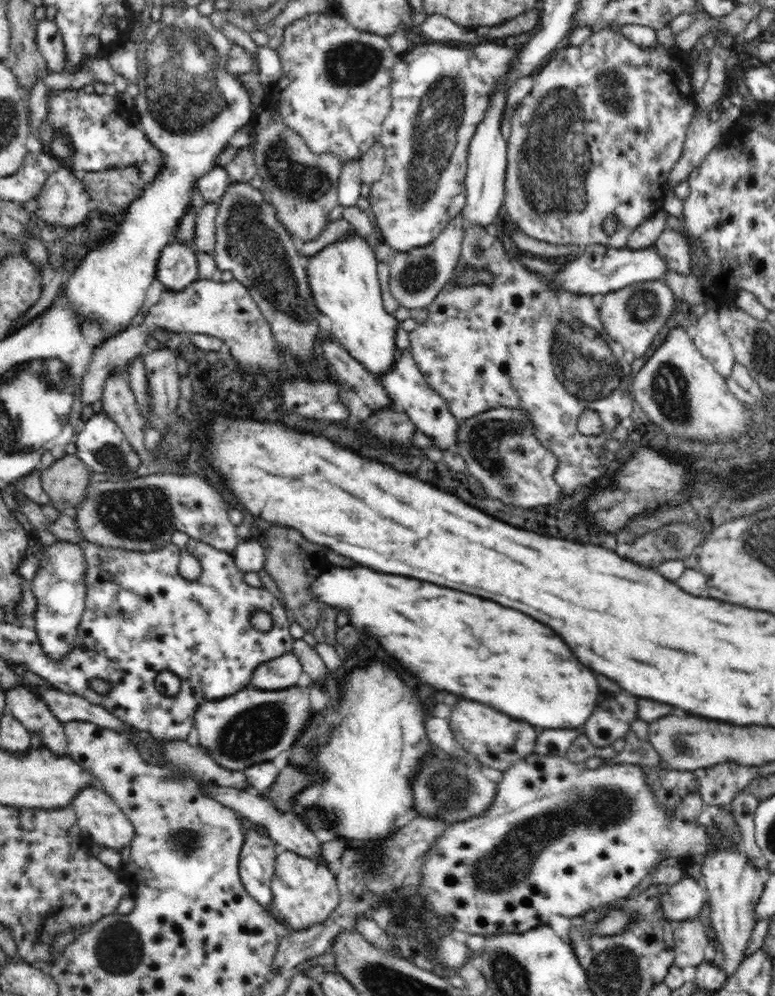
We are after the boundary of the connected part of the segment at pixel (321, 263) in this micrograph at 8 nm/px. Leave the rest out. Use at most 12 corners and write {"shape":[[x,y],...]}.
{"shape":[[352,233],[307,264],[331,334],[374,378],[399,351],[372,246]]}

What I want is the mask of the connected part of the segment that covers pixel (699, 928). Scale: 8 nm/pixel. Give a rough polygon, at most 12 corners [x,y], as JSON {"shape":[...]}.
{"shape":[[697,917],[675,924],[674,964],[697,967],[709,944]]}

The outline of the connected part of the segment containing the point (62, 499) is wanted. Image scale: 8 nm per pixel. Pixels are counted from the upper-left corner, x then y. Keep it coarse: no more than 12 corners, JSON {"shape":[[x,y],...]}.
{"shape":[[76,455],[40,473],[50,504],[63,513],[85,496],[90,473]]}

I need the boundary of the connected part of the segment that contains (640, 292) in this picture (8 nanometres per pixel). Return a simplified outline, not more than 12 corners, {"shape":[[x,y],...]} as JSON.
{"shape":[[662,281],[601,296],[606,332],[638,358],[676,311]]}

